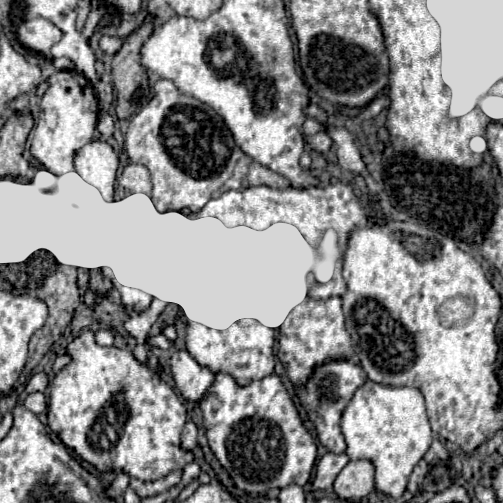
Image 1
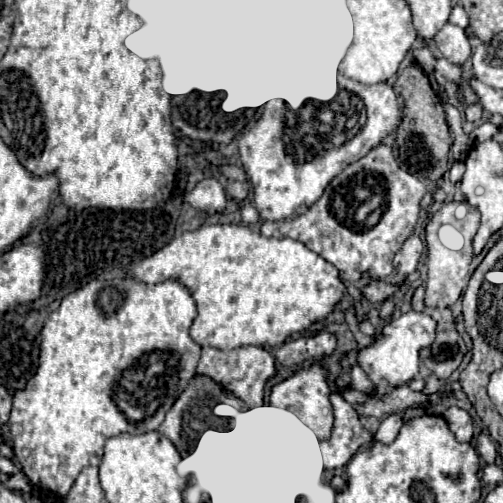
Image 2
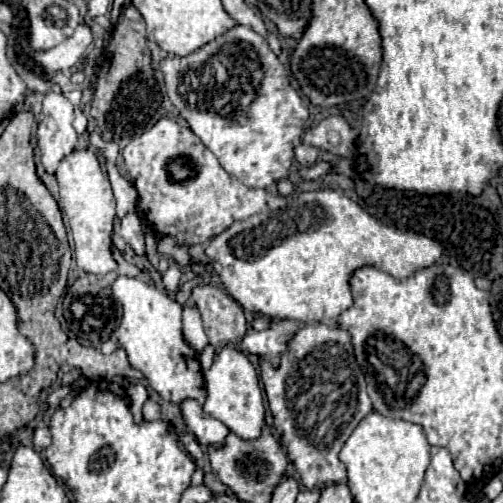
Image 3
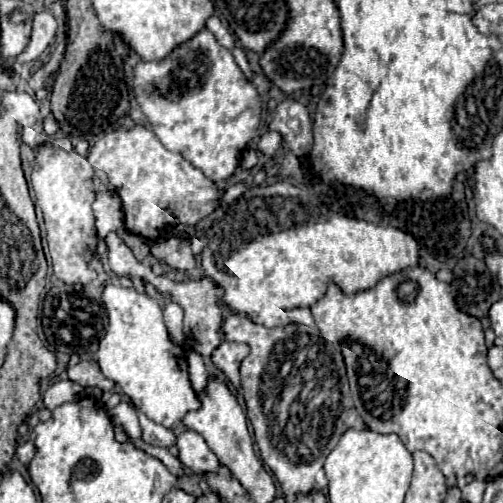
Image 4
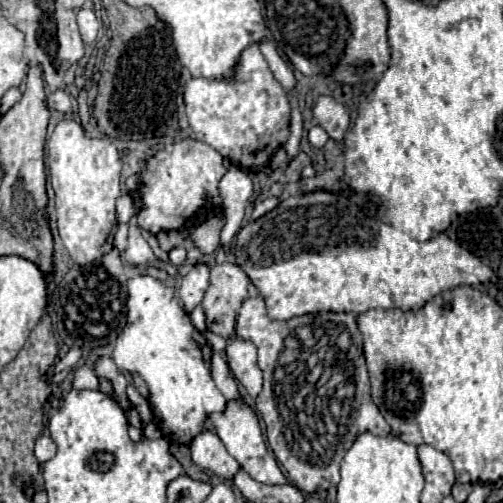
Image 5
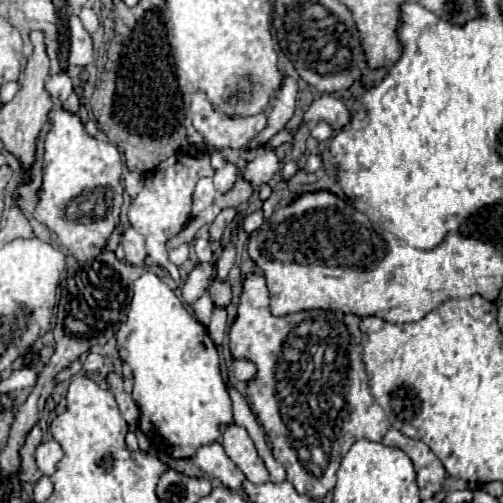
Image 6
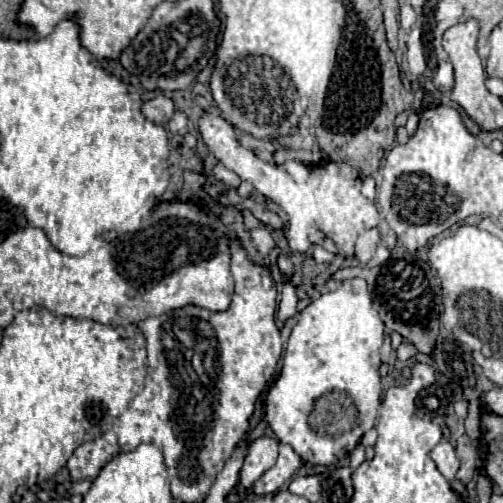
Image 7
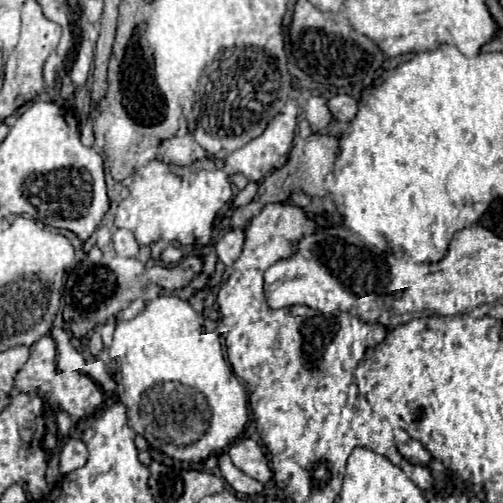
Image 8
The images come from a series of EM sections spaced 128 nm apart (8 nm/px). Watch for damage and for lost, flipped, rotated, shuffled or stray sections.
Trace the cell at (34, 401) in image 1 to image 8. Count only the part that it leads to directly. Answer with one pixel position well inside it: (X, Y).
(74, 455)

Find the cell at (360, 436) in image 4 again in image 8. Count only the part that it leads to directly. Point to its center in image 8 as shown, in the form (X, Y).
(378, 500)

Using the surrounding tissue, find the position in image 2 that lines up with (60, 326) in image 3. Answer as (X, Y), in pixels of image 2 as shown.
(475, 366)

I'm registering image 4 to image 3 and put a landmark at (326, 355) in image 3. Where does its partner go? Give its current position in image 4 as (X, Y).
(308, 360)

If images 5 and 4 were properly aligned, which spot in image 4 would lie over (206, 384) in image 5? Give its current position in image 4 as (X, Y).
(189, 391)

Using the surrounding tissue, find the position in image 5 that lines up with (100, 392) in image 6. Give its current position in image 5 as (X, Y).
(100, 392)

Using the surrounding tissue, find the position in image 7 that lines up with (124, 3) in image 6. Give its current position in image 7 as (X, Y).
(378, 3)

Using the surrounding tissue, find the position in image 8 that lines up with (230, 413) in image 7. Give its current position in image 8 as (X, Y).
(280, 410)

